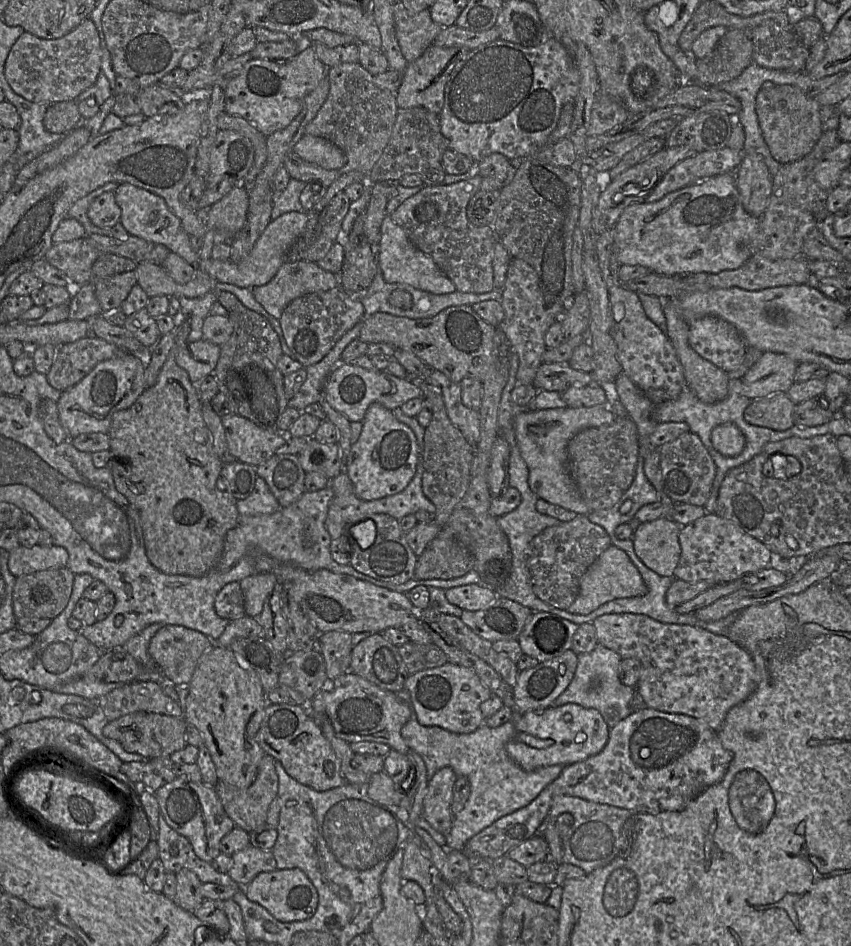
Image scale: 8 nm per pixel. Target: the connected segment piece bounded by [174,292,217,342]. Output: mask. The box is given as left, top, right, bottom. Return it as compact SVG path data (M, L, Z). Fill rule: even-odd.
M215 292L206 293L204 296L198 298L179 296L174 299L177 300L179 305L179 311L175 315L177 321L188 321L190 324L187 341L193 342L203 339L203 322L210 315L212 305L217 302Z

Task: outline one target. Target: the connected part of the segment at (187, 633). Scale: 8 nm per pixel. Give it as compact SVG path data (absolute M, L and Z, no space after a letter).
M162 625L150 640L148 652L160 671L179 687L186 687L201 656L215 641L182 625Z

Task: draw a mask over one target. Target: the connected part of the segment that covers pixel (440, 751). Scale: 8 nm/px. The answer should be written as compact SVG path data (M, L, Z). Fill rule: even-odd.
M413 711L410 720L402 727L401 735L406 744L424 761L428 780L443 767L451 767L456 776L466 777L470 794L464 809L454 817L450 831L444 835L446 846L450 849L462 850L466 843L480 831L490 826L499 818L530 804L550 783L559 777L564 765L540 767L532 771L523 770L515 763L506 751L506 744L515 735L514 722L507 722L499 727L491 728L486 724L467 734L454 733L439 726L424 726L415 718Z

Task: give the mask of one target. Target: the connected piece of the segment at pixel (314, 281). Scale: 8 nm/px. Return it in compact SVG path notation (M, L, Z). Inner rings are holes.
M301 260L285 261L267 284L251 290L266 312L279 319L294 299L338 286L338 274L322 269L317 262Z

